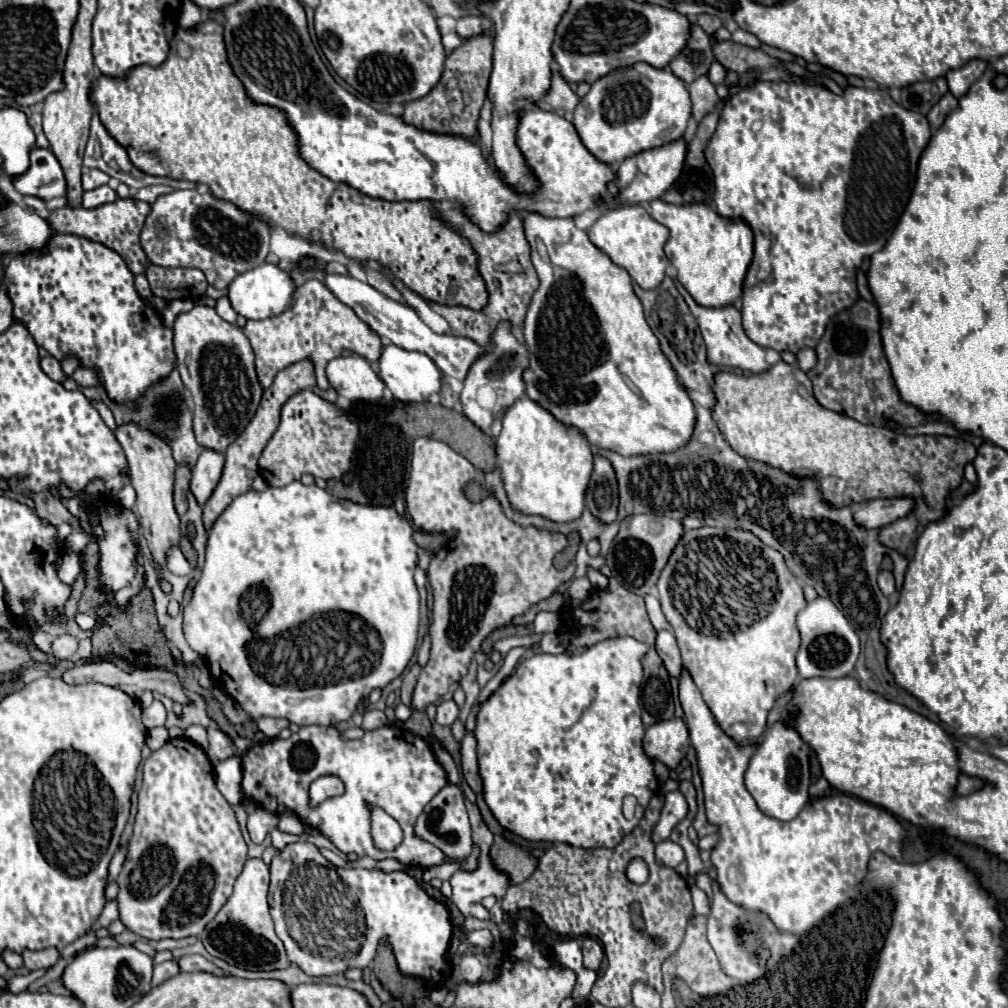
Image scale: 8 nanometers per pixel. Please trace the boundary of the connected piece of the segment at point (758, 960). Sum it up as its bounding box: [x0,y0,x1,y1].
[707,888,799,982]

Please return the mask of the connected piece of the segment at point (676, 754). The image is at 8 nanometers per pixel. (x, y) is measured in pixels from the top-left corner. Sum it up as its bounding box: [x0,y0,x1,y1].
[643,720,689,768]

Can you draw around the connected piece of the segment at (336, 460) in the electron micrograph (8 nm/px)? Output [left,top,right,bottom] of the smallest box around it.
[259,388,357,486]

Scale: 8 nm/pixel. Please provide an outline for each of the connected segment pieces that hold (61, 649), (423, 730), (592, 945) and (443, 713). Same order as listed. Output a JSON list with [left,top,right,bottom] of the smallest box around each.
[[51,634,77,660],[403,712,431,738],[581,938,603,968],[435,700,459,726]]

